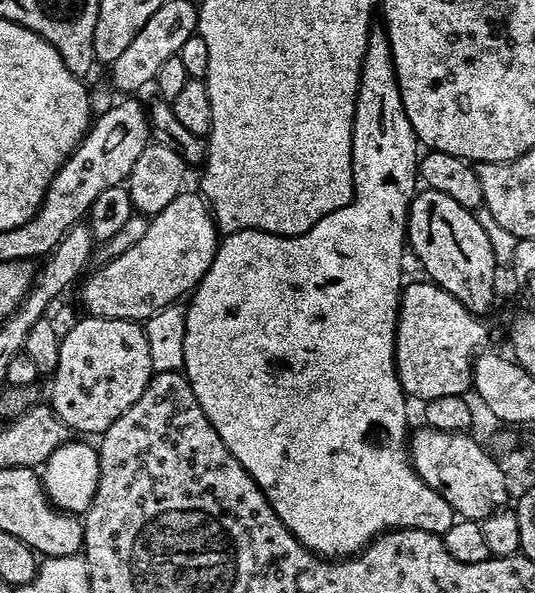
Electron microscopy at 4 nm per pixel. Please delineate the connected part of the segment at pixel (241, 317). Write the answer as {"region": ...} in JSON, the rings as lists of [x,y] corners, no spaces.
{"region":[[[371,28],[368,47],[362,60],[352,127],[354,197],[344,207],[324,215],[324,219],[317,221],[308,232],[301,233],[299,237],[281,237],[279,233],[265,233],[259,229],[241,229],[225,234],[208,271],[198,282],[186,305],[182,369],[190,383],[190,390],[196,395],[204,415],[208,415],[212,427],[216,427],[220,439],[224,439],[228,451],[238,455],[238,462],[244,471],[248,471],[248,475],[252,475],[288,531],[292,531],[294,538],[301,541],[303,547],[327,559],[345,559],[361,554],[377,534],[385,533],[391,527],[416,528],[441,535],[446,532],[446,526],[453,525],[456,520],[454,508],[440,494],[431,493],[428,483],[418,477],[418,472],[410,464],[408,429],[406,433],[408,395],[402,389],[394,358],[394,344],[398,338],[398,300],[404,288],[402,252],[408,249],[410,202],[420,185],[419,160],[420,142],[404,111],[404,99],[400,95],[398,76],[394,70],[390,36],[386,34],[385,28]]]}

